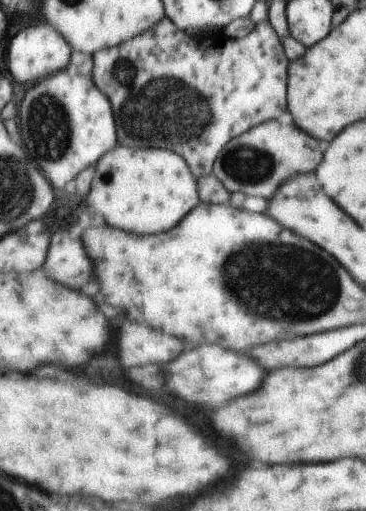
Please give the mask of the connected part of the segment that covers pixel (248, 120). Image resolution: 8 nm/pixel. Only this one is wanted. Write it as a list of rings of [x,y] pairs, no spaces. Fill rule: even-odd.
[[[164,16],[155,26],[135,38],[98,53],[91,54],[90,77],[96,79],[96,87],[104,89],[104,95],[108,95],[108,99],[112,99],[112,107],[116,107],[116,123],[120,123],[120,145],[136,149],[162,147],[176,151],[178,155],[184,155],[188,163],[192,163],[190,169],[193,173],[196,171],[196,177],[211,173],[214,157],[230,139],[244,134],[252,125],[276,119],[280,113],[284,113],[288,61],[282,41],[267,19],[254,24],[254,29],[242,38],[222,35],[194,39]]]

